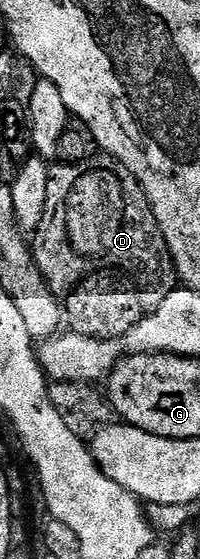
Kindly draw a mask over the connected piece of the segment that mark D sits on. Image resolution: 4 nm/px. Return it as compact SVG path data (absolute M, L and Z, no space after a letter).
M104 154L97 155L82 164L57 163L49 171L46 214L42 214L42 222L36 228L34 239L36 244L34 240L31 245L32 256L36 260L42 278L48 283L48 289L57 294L70 291L76 283L79 285L85 278L101 270L112 270L108 268L125 268L126 271L140 276L139 287L148 288L146 300L152 306L163 302L178 284L172 256L162 238L162 230L154 218L144 187L132 177L126 166Z

